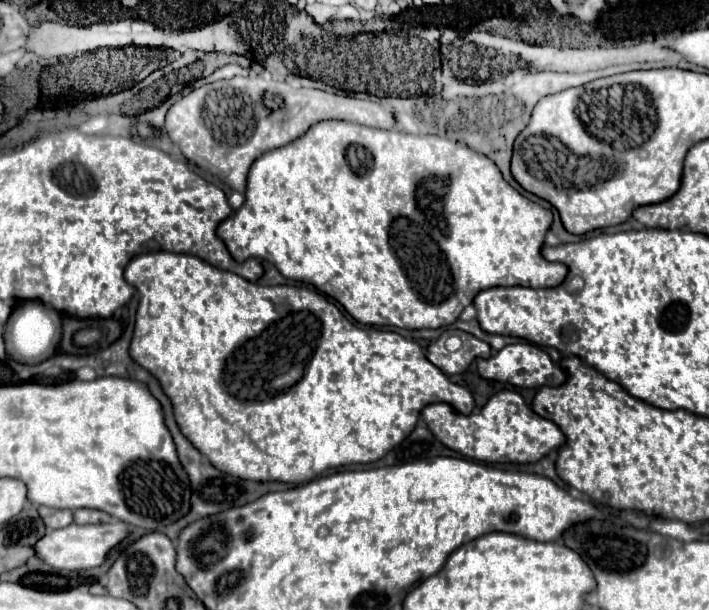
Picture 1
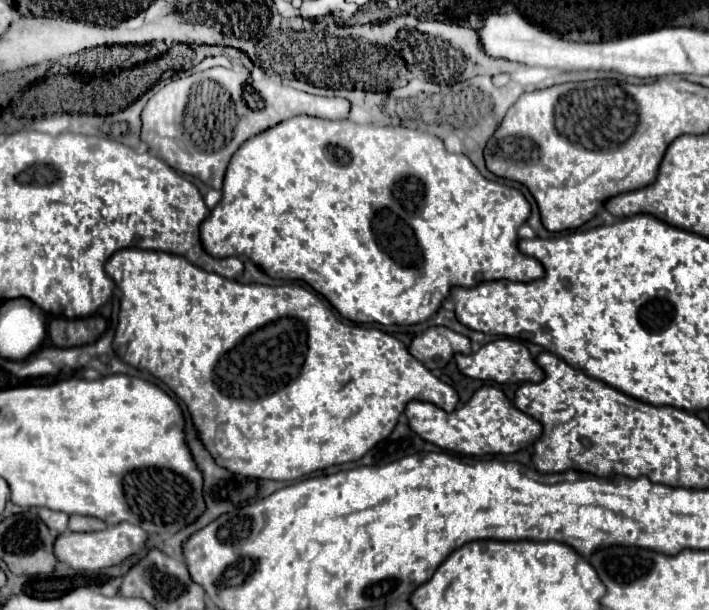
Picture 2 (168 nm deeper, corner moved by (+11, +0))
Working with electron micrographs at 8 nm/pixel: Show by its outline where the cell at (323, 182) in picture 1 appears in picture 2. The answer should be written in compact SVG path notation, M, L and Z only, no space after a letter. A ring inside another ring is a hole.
M294 116L294 118L288 118L252 138L248 138L232 156L230 164L228 164L228 170L226 170L226 176L224 176L224 186L222 186L222 200L210 210L208 218L204 220L204 224L200 224L200 240L202 240L202 248L214 256L214 258L226 258L226 256L232 256L234 254L242 254L246 258L250 258L260 270L264 270L270 278L280 278L280 280L302 280L306 284L310 284L318 294L322 294L346 320L350 322L356 322L356 324L372 324L372 322L378 322L378 324L384 324L384 326L390 326L390 324L418 324L418 322L424 322L428 320L442 304L442 300L448 296L450 288L452 286L464 286L464 288L472 288L480 282L486 282L486 280L514 280L514 282L532 282L532 280L538 280L544 276L544 268L542 264L536 260L536 258L530 258L530 256L524 256L520 254L516 242L518 242L518 228L526 222L526 218L530 216L530 204L528 200L522 196L520 190L516 188L510 188L510 186L504 186L504 184L498 184L498 182L492 182L492 180L486 180L478 170L476 166L468 160L468 156L464 154L452 154L444 148L442 140L440 138L434 138L432 134L424 134L424 132L418 132L418 130L410 130L410 128L404 128L404 126L370 126L370 124L354 124L350 120L322 120L322 118L312 118L312 116Z

